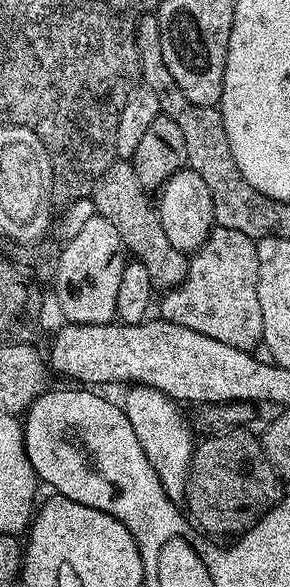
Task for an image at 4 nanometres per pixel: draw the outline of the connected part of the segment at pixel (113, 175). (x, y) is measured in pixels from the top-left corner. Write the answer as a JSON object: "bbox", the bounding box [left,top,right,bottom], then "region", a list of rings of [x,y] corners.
{"bbox":[94,159,188,289],"region":[[[118,159],[115,164],[108,166],[106,175],[102,175],[100,181],[95,184],[94,211],[113,222],[114,229],[120,235],[120,242],[135,262],[152,273],[157,270],[157,284],[160,289],[176,288],[187,273],[188,257],[181,250],[177,250],[173,242],[169,242],[165,230],[161,230],[156,205],[152,197],[150,200],[147,196],[150,196],[148,189],[141,186],[134,163]]]}

